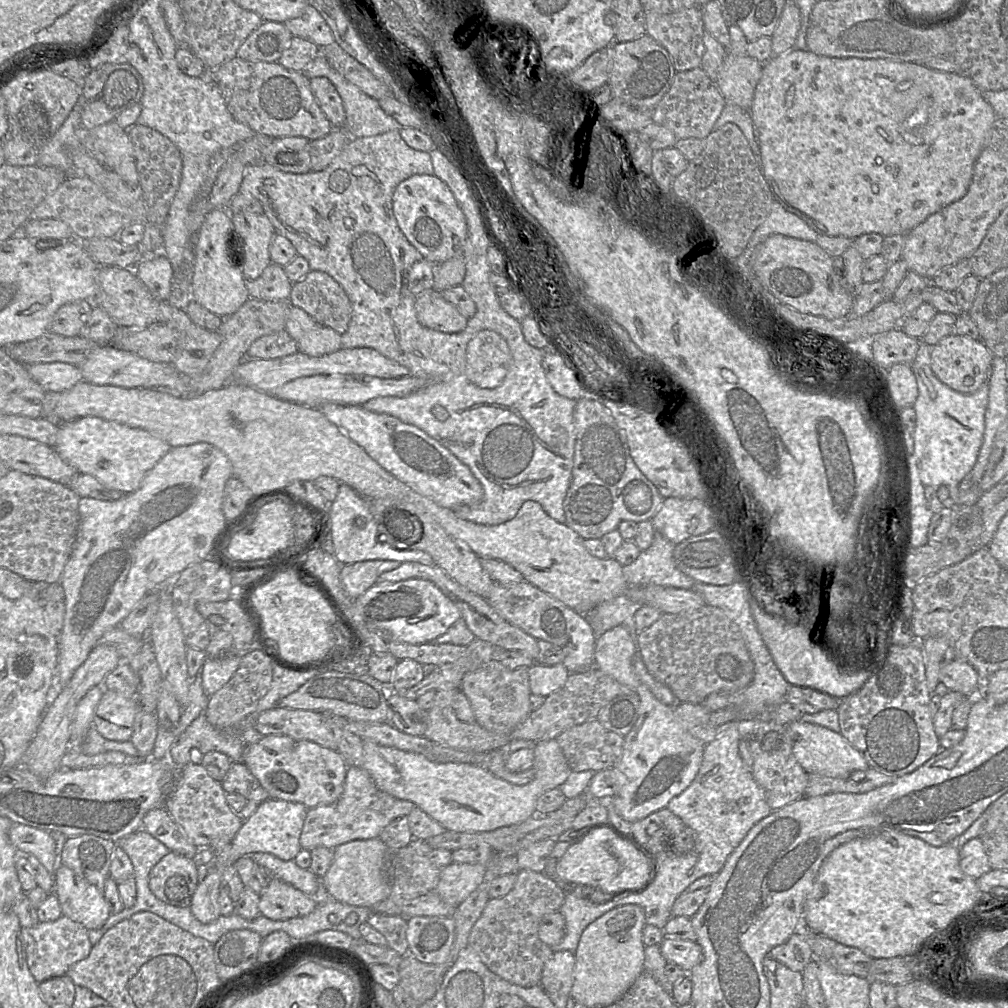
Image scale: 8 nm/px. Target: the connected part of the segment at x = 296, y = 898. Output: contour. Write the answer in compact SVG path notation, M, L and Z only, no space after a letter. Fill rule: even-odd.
M271 877L267 887L259 896L259 910L261 915L274 921L302 918L314 911L318 904L317 898L307 896L293 886L273 877Z

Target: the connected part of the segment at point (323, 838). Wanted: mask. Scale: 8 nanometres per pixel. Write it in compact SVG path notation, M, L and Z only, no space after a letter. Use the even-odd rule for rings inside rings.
M349 766L344 789L339 799L328 806L308 810L302 833L301 849L312 851L319 847L334 849L355 840L367 840L380 836L393 820L407 817L415 804L401 800L377 788L369 773L359 766Z

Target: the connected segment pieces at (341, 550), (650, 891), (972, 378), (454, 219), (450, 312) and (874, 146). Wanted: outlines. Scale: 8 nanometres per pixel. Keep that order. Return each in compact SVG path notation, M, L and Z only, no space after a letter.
M340 484L336 499L327 512L328 532L334 546L334 557L341 565L369 560L391 560L402 563L418 562L435 565L432 557L420 550L398 550L377 538L377 523L369 510L369 500L361 496L349 485Z
M731 726L706 744L703 760L694 780L668 803L667 808L695 832L693 849L682 855L657 854L652 880L644 889L605 904L595 904L589 899L576 897L572 892L566 893L559 909L565 919L565 934L561 942L552 947L554 952L565 950L575 953L584 930L611 909L624 904L641 906L645 911L646 925L663 930L672 917L671 910L675 900L687 887L701 877L715 876L721 871L729 855L749 830L772 812L764 789L755 781L751 769L740 756L739 742L738 727Z
M952 333L932 347L931 369L937 378L951 389L970 394L988 381L993 357L983 341Z
M434 174L413 175L403 180L393 194L393 212L399 228L424 260L438 264L455 255L463 256L465 216L450 188Z
M433 288L416 297L415 310L420 324L435 331L458 333L467 326L468 319L454 305L448 303L441 292Z
M796 47L784 54L773 55L763 64L749 112L760 147L760 166L773 199L788 212L803 219L818 235L843 236L851 240L871 232L883 236L906 234L931 214L961 199L969 188L974 164L998 123L993 107L984 99L982 91L965 75L939 71L912 62L821 56Z

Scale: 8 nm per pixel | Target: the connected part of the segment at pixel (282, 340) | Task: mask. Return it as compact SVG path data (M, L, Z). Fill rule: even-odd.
M286 329L262 336L257 339L247 351L251 359L276 359L298 352L296 342Z

